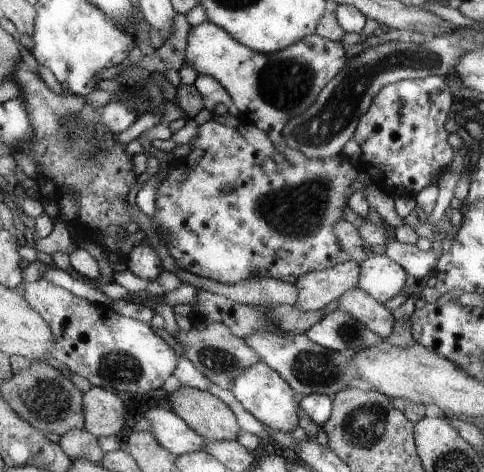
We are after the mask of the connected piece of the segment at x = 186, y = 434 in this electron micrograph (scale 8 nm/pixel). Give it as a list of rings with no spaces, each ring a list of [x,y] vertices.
[[[157,407],[148,410],[145,416],[152,422],[150,432],[156,440],[176,456],[195,453],[205,448],[207,439],[176,412]]]

